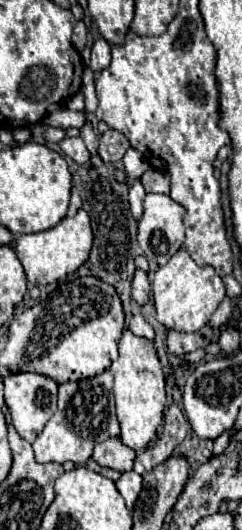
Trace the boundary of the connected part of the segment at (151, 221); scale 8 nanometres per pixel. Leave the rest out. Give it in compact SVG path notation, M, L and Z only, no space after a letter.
M146 193L144 197L144 213L138 221L138 243L148 261L156 261L158 265L166 265L170 257L184 245L184 207L170 199L170 195L162 193Z

